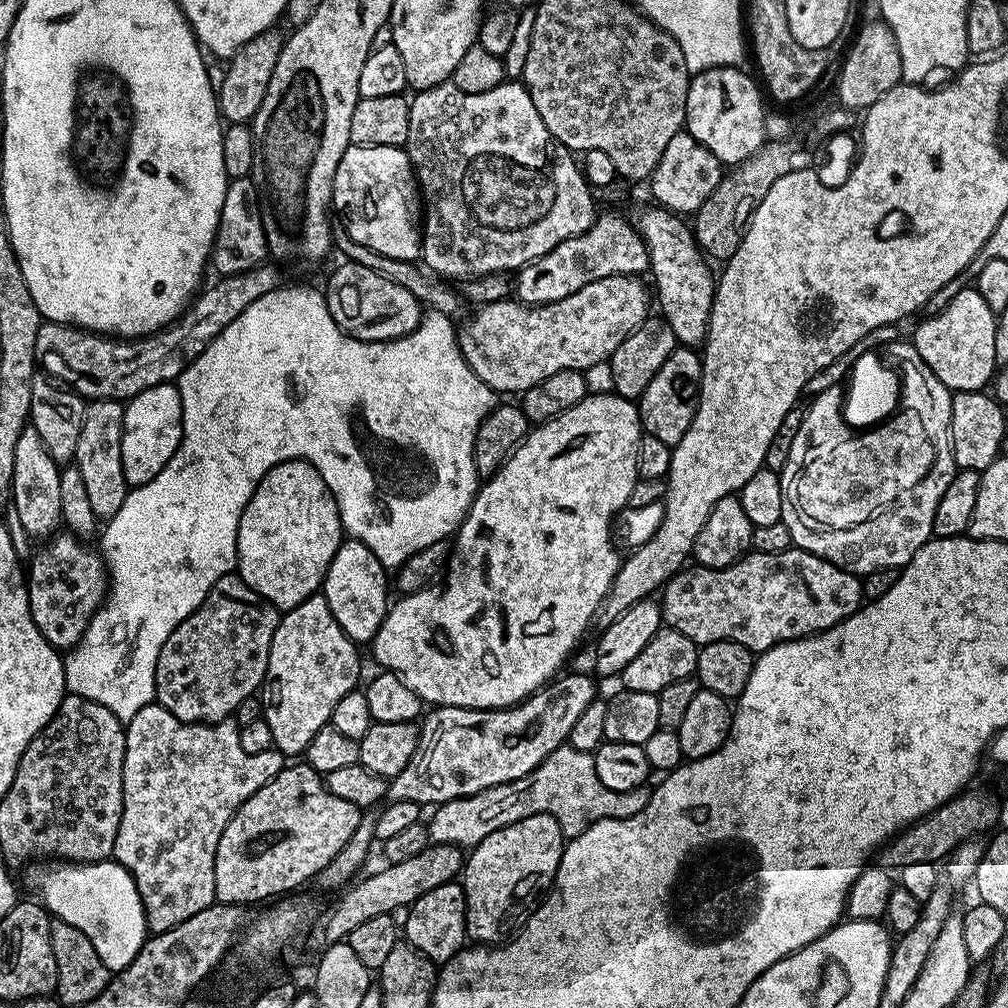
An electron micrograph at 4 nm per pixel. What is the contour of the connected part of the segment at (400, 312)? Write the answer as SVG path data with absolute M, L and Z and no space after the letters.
M346 262L331 269L326 280L326 299L334 322L343 332L359 340L397 340L420 325L422 305L405 287L364 266L358 265L358 276L352 278L342 274L342 270L346 270Z

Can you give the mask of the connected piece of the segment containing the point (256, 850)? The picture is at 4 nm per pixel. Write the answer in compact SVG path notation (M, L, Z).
M296 762L293 768L280 768L276 777L270 782L266 782L266 786L262 786L262 790L258 790L250 798L246 798L246 802L242 802L242 806L230 818L230 822L226 822L226 830L222 830L222 838L218 838L218 854L214 858L214 890L216 891L216 902L241 904L245 906L253 906L259 900L271 901L273 898L280 898L283 892L292 892L299 884L311 881L318 873L322 871L327 864L332 861L334 854L338 854L338 850L342 850L342 846L346 846L346 842L352 840L354 830L358 830L358 826L362 822L361 809L355 808L350 802L346 802L346 798L338 798L334 794L330 794L327 783L322 779L321 773L314 771L307 762Z

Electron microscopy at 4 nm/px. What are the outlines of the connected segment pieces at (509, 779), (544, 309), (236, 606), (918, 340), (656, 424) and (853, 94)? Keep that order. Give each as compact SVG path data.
M567 672L557 675L539 692L533 692L528 699L510 708L481 710L458 706L433 707L429 711L432 713L429 716L427 713L419 725L418 746L410 762L406 762L406 770L391 777L387 799L405 800L421 806L439 806L460 796L473 796L499 784L513 784L515 780L530 774L552 751L558 750L567 741L574 722L578 722L578 717L582 715L582 710L586 710L586 706L590 706L597 699L597 681L591 675L588 677L584 672Z
M636 276L602 278L549 304L529 306L505 298L477 307L476 316L459 329L460 353L478 379L497 394L523 394L550 374L603 364L650 315L648 292L640 280Z
M237 574L223 576L214 582L210 594L166 638L166 646L162 646L162 654L158 654L156 667L156 700L174 718L183 724L219 724L227 721L228 716L247 696L255 697L264 675L268 669L270 658L270 642L274 638L274 630L278 626L281 613L269 600L260 597Z
M961 287L944 309L929 315L929 320L917 326L912 344L920 355L919 363L933 372L953 393L987 389L998 368L994 354L996 317L997 313L986 306L986 298L982 298L975 287Z
M678 346L670 358L662 362L662 370L654 374L650 386L646 386L643 396L638 400L640 423L647 435L659 438L669 446L682 442L682 434L690 430L692 420L696 417L701 375L702 356L695 347Z
M883 22L868 24L856 36L848 57L844 60L844 69L840 72L840 81L836 84L836 96L841 105L855 110L867 110L886 90L890 90L902 80L902 54L898 54L898 42L892 33L892 27Z

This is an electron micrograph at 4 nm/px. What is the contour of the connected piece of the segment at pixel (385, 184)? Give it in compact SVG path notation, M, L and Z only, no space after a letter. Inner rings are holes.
M352 144L342 154L332 187L332 208L350 238L388 258L419 261L418 181L403 147Z

